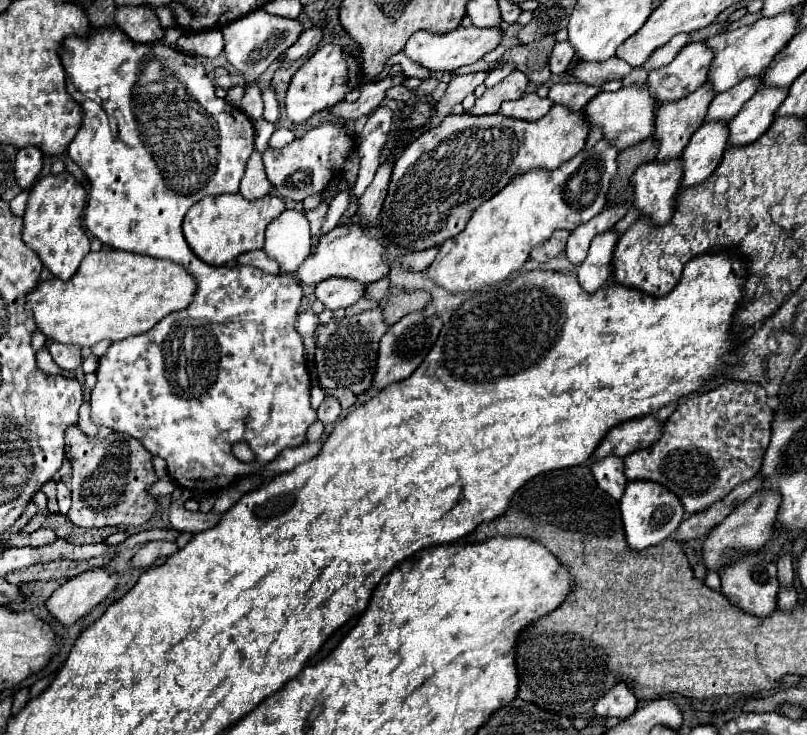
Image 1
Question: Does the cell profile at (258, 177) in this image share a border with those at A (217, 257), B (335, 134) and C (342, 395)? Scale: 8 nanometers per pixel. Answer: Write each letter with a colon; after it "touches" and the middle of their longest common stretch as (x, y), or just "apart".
A: touches (252, 199)
B: touches (265, 172)
C: apart

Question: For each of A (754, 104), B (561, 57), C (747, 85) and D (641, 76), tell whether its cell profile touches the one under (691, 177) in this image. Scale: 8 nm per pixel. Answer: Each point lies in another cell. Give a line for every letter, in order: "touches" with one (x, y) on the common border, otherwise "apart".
A: touches (727, 134)
B: apart
C: touches (715, 123)
D: apart

